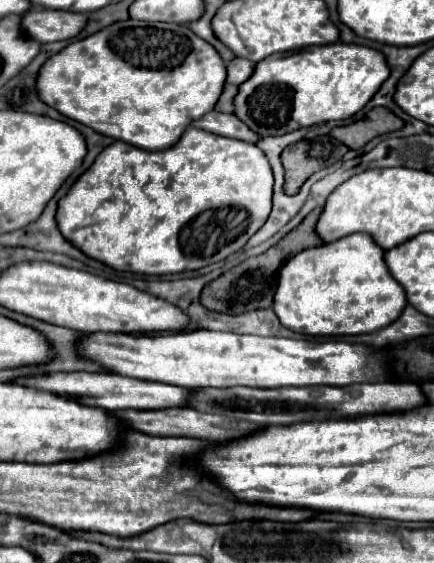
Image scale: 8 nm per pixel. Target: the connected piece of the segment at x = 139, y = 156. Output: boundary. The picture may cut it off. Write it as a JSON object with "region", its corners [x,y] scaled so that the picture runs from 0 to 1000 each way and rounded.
{"region":[[[433,226],[424,233],[424,240],[415,243],[415,250],[406,258],[378,265],[378,268],[327,268],[300,254],[263,250],[253,261],[244,261],[221,279],[212,297],[180,314],[180,321],[161,332],[157,346],[138,353],[138,361],[134,361],[134,407],[189,449],[253,471],[258,478],[272,478],[272,481],[304,481],[304,485],[327,485],[327,488],[382,488],[382,485],[442,481],[442,478],[461,478],[461,474],[502,467],[502,464],[521,460],[525,453],[553,446],[567,435],[567,428],[613,396],[613,389],[622,382],[627,329],[631,329],[631,314],[627,314],[622,290],[618,290],[613,275],[585,254],[507,243],[507,240],[493,240],[493,236],[452,229],[452,226]]]}

